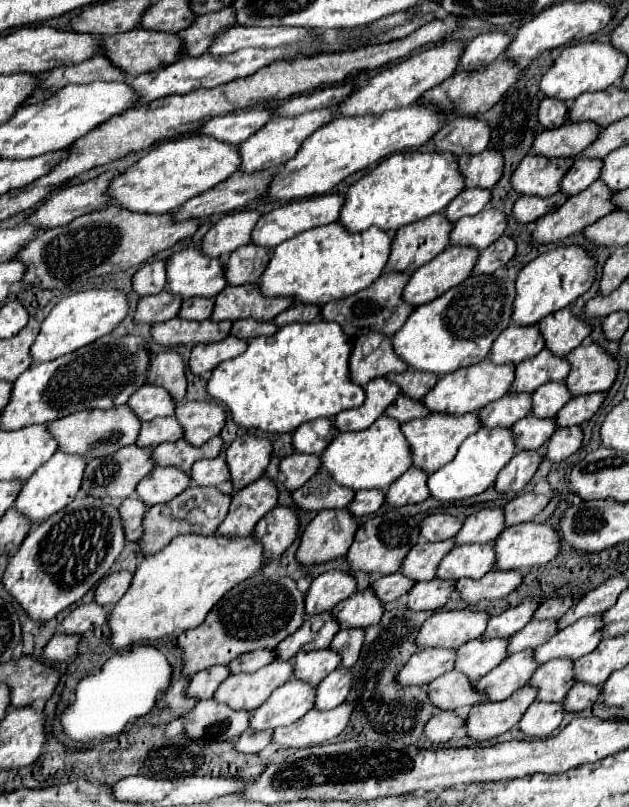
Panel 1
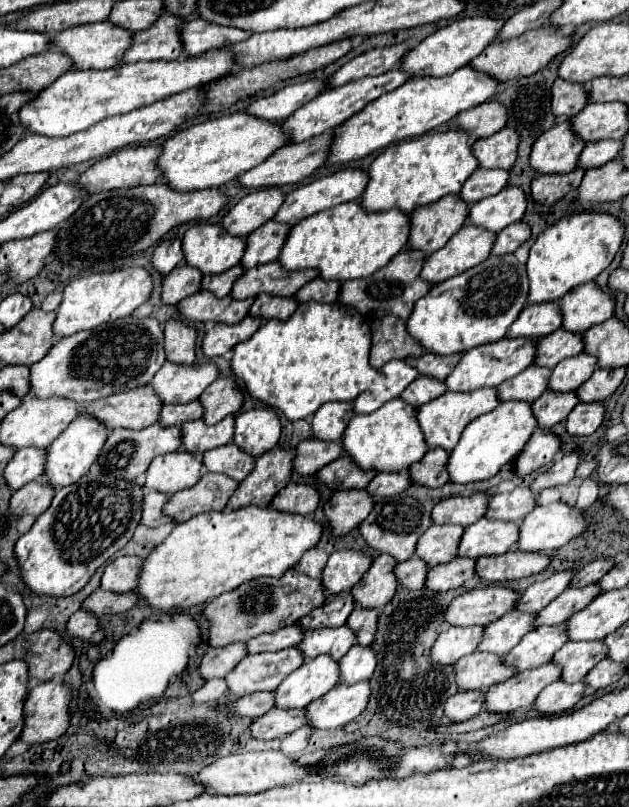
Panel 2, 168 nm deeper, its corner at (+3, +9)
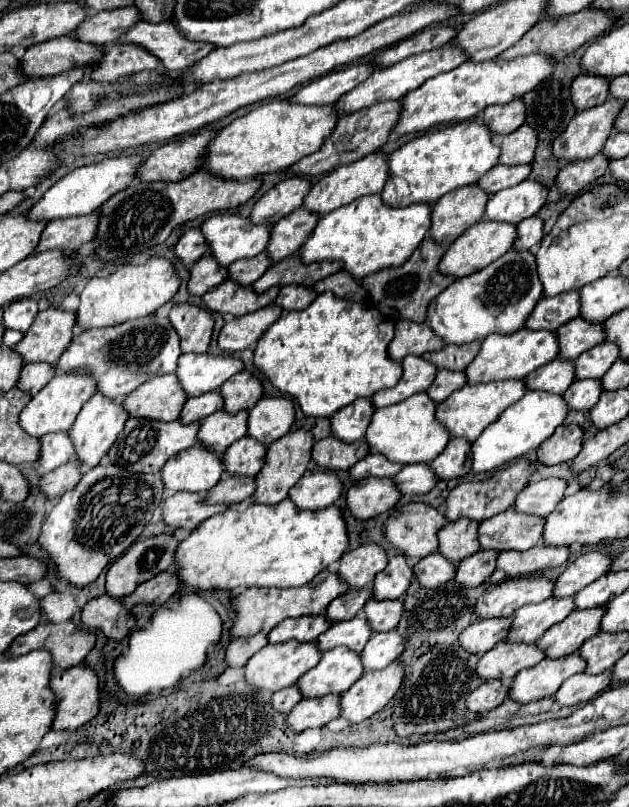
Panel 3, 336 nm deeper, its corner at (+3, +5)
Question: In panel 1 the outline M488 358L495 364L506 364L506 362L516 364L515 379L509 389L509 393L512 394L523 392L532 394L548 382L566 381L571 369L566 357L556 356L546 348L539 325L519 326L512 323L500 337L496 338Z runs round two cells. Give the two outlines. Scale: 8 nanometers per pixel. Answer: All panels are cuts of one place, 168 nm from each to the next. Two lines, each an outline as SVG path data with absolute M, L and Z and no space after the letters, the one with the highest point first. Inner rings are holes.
M512 323L496 338L488 358L495 364L519 364L539 354L544 348L545 340L539 325L519 326Z
M548 348L516 364L515 379L509 393L532 394L548 382L566 381L571 366L564 356L556 356Z

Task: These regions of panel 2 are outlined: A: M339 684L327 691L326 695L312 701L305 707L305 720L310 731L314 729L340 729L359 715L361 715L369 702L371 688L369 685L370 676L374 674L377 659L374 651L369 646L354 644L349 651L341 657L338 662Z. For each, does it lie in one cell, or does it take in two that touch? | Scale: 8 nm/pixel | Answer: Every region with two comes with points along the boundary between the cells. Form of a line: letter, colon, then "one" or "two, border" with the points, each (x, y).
A: two, border (368, 680), (360, 680), (352, 684), (339, 684)

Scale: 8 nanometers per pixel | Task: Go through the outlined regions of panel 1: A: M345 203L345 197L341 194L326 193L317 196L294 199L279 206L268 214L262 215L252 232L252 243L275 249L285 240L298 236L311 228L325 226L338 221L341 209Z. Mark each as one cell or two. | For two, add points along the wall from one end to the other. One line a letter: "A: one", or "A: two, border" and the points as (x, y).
A: one

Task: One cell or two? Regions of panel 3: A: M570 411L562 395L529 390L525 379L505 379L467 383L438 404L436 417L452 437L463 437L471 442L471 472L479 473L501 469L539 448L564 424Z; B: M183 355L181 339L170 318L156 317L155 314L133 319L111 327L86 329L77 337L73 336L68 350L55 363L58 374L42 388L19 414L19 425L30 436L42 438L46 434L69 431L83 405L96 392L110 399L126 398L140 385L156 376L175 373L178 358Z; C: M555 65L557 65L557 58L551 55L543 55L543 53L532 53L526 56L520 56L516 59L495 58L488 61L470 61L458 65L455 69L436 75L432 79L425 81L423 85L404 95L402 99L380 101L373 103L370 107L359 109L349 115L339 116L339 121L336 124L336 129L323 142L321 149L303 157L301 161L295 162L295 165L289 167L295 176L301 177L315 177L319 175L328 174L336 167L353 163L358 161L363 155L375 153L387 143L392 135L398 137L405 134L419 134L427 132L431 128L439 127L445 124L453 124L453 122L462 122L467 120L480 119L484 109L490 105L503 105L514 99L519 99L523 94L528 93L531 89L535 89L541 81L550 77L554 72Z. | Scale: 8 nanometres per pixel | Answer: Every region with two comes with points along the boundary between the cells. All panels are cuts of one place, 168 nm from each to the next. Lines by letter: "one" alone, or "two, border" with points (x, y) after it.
A: two, border (529, 390), (500, 416), (471, 442)
B: two, border (58, 373), (60, 371), (86, 370), (93, 376), (97, 391)
C: two, border (401, 99), (401, 113), (393, 127), (392, 134)

